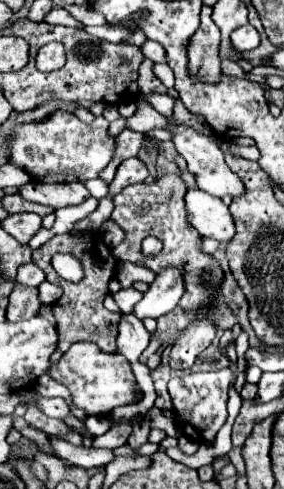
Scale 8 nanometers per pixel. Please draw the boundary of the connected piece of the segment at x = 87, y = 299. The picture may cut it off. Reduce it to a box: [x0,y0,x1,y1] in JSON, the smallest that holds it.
[32,235,118,355]

